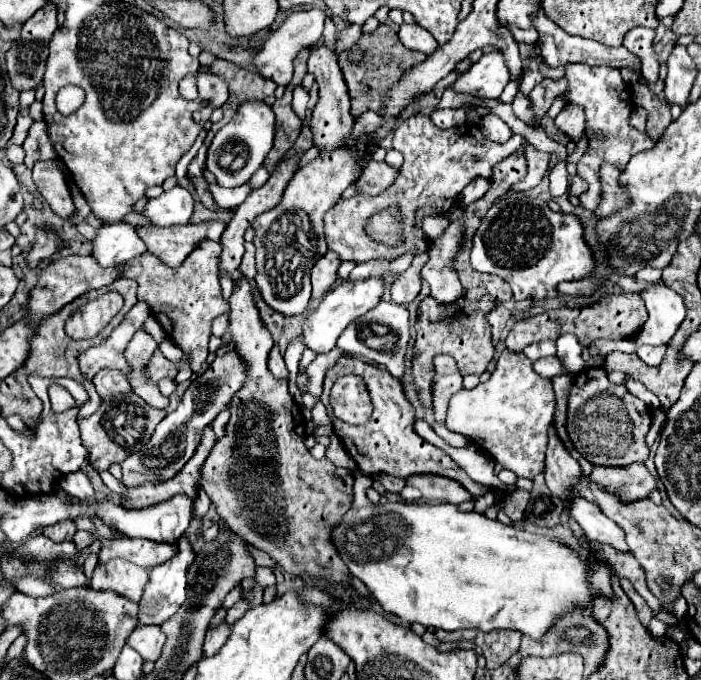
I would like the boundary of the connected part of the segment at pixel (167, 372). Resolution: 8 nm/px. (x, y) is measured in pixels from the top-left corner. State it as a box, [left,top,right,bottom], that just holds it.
[147,349,177,382]

